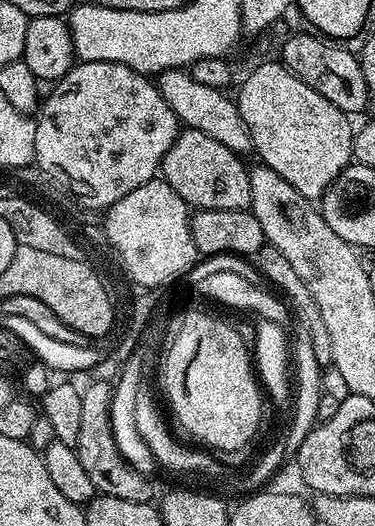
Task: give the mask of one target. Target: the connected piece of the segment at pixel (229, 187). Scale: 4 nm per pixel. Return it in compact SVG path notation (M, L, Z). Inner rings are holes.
M181 130L174 145L166 153L162 164L162 177L182 197L189 208L205 211L206 209L234 209L246 211L252 206L250 201L249 168L237 152L226 149L222 141L206 137L206 133Z

